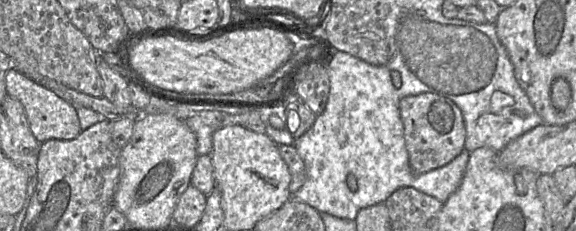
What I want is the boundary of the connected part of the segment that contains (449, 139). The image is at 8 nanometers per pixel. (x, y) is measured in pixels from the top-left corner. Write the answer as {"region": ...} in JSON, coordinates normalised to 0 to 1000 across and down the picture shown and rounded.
{"region":[[[729,403],[698,424],[693,481],[710,719],[720,762],[773,719],[807,645],[804,498],[785,433],[755,403]]]}

